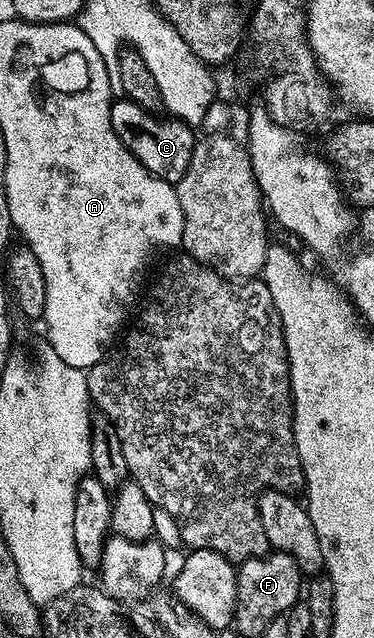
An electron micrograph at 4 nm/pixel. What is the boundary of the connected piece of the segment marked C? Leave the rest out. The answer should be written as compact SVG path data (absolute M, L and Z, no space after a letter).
M126 98L116 99L111 106L113 130L133 154L133 158L137 158L137 162L141 162L141 166L145 166L145 170L149 170L157 178L176 185L193 158L197 143L196 129L183 120L162 120L161 117L162 115L146 112L144 108L137 106L137 102Z

